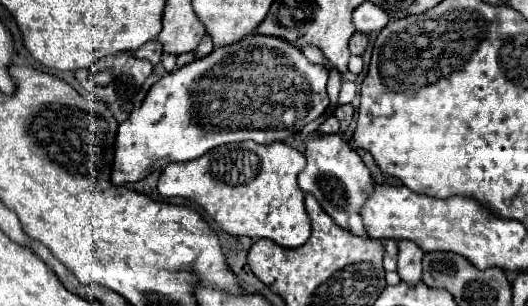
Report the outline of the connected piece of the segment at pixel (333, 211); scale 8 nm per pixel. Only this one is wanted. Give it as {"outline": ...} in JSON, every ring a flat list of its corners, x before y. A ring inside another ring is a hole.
{"outline":[[323,135,323,137,309,137,305,141,307,151,307,165,299,173,299,187,305,193,313,193,319,205,325,209,325,213,345,231,361,237,371,239,363,227,363,217,359,215,359,209,363,207,363,201,369,199,371,191,375,189,375,181,361,161,361,157,347,145,347,141,341,139,341,135]]}

